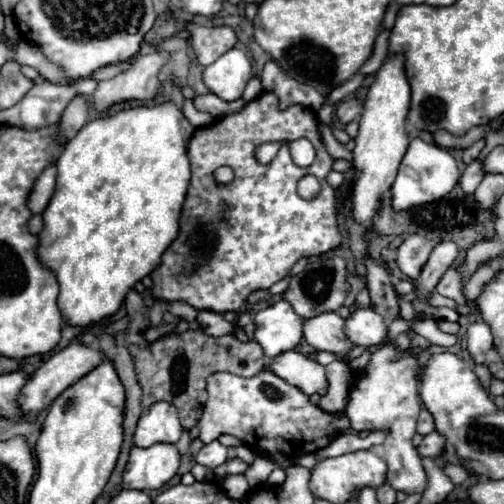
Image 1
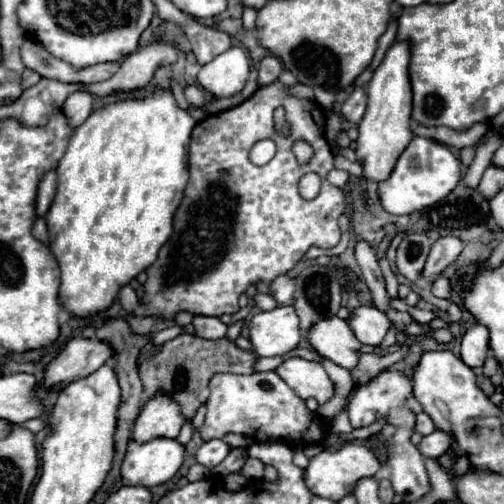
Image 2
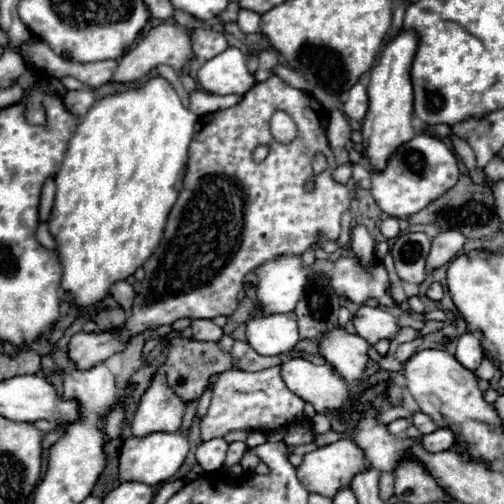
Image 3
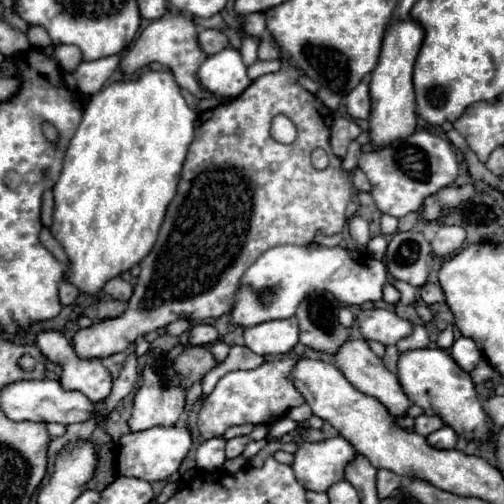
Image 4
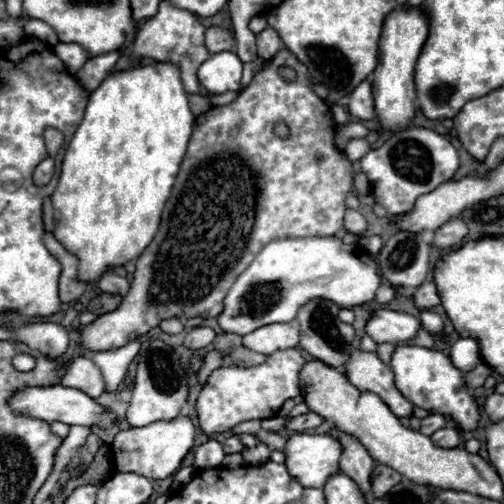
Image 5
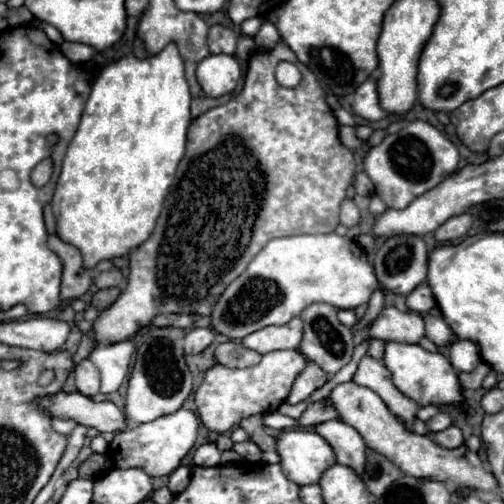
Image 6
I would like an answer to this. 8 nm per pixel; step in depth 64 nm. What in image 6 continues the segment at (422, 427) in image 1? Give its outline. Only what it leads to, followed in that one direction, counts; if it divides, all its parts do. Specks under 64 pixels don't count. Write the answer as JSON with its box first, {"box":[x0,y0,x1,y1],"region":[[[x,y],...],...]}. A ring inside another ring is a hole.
{"box":[426,412,452,432],"region":[[[440,412],[440,414],[432,416],[430,420],[426,420],[426,428],[428,428],[430,432],[440,432],[440,430],[448,428],[450,424],[452,424],[452,418],[450,418],[450,414],[446,414],[446,412]]]}

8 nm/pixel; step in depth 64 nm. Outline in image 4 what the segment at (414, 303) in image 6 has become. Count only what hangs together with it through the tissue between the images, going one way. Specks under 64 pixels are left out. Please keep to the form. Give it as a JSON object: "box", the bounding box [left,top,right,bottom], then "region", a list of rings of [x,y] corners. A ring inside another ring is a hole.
{"box":[422,284,444,304],"region":[[[424,284],[422,286],[422,300],[426,304],[444,302],[444,292],[442,292],[442,288],[434,288],[434,284]]]}

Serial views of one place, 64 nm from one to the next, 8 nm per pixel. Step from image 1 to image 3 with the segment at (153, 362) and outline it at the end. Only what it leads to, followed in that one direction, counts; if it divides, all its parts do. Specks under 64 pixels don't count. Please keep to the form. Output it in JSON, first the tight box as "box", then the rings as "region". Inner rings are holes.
{"box":[110,282,234,404],"region":[[[116,282],[116,284],[112,286],[110,294],[112,294],[112,298],[116,298],[116,302],[118,302],[126,312],[132,310],[132,304],[134,304],[136,294],[134,294],[134,288],[132,288],[128,282]],[[176,336],[172,342],[168,342],[166,350],[166,362],[160,366],[160,370],[166,374],[170,388],[176,392],[176,396],[188,404],[192,400],[200,400],[204,390],[210,384],[210,376],[218,372],[232,370],[234,356],[232,352],[226,352],[218,346],[218,342],[198,342],[194,338],[182,338]]]}

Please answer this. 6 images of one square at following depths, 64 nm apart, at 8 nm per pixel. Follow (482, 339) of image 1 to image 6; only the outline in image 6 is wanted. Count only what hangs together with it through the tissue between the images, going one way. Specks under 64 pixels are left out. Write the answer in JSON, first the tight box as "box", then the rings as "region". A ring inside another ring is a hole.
{"box":[450,340,480,372],"region":[[[456,340],[450,346],[450,362],[460,372],[472,372],[480,362],[478,346],[472,340]]]}

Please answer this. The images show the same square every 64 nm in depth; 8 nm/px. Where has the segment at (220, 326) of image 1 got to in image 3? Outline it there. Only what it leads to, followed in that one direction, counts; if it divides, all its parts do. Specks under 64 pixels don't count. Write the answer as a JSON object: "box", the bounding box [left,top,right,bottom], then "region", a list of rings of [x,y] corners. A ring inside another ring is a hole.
{"box":[192,320,224,342],"region":[[[192,320],[192,338],[194,340],[214,340],[218,342],[224,336],[224,330],[212,320]]]}

